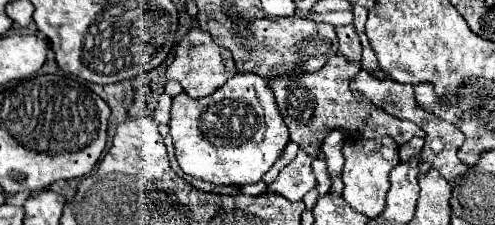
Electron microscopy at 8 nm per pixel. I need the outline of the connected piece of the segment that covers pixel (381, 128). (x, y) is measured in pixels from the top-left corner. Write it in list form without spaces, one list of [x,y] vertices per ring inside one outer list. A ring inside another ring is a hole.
[[[336,54],[328,58],[318,72],[306,74],[294,70],[288,76],[272,78],[272,82],[268,82],[276,96],[276,104],[280,106],[280,114],[284,114],[284,122],[288,122],[290,140],[300,144],[300,148],[308,156],[318,154],[318,146],[322,144],[324,136],[332,130],[342,130],[344,134],[356,138],[390,136],[400,146],[414,136],[424,138],[424,130],[418,128],[416,124],[408,120],[392,118],[390,114],[384,114],[384,110],[376,110],[374,106],[368,106],[364,98],[354,98],[348,82],[352,80],[352,76],[356,76],[356,72],[360,72],[360,64],[352,64],[342,54]]]

